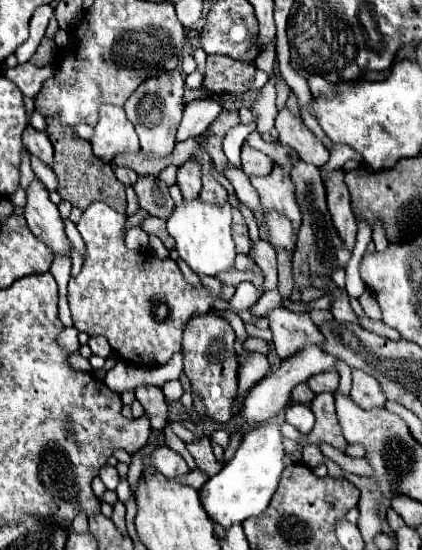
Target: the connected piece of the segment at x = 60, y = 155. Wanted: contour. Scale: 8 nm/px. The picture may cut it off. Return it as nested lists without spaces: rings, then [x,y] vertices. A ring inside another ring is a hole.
[[[49,116],[45,118],[45,130],[49,134],[49,140],[55,148],[55,156],[53,156],[53,172],[57,174],[57,192],[63,200],[69,200],[73,206],[85,210],[91,202],[99,200],[109,204],[113,210],[125,214],[125,204],[123,204],[123,184],[115,178],[113,168],[109,164],[101,164],[99,160],[93,160],[93,152],[91,152],[91,144],[83,138],[79,138],[75,134],[73,126],[63,126],[59,122],[57,116]]]

